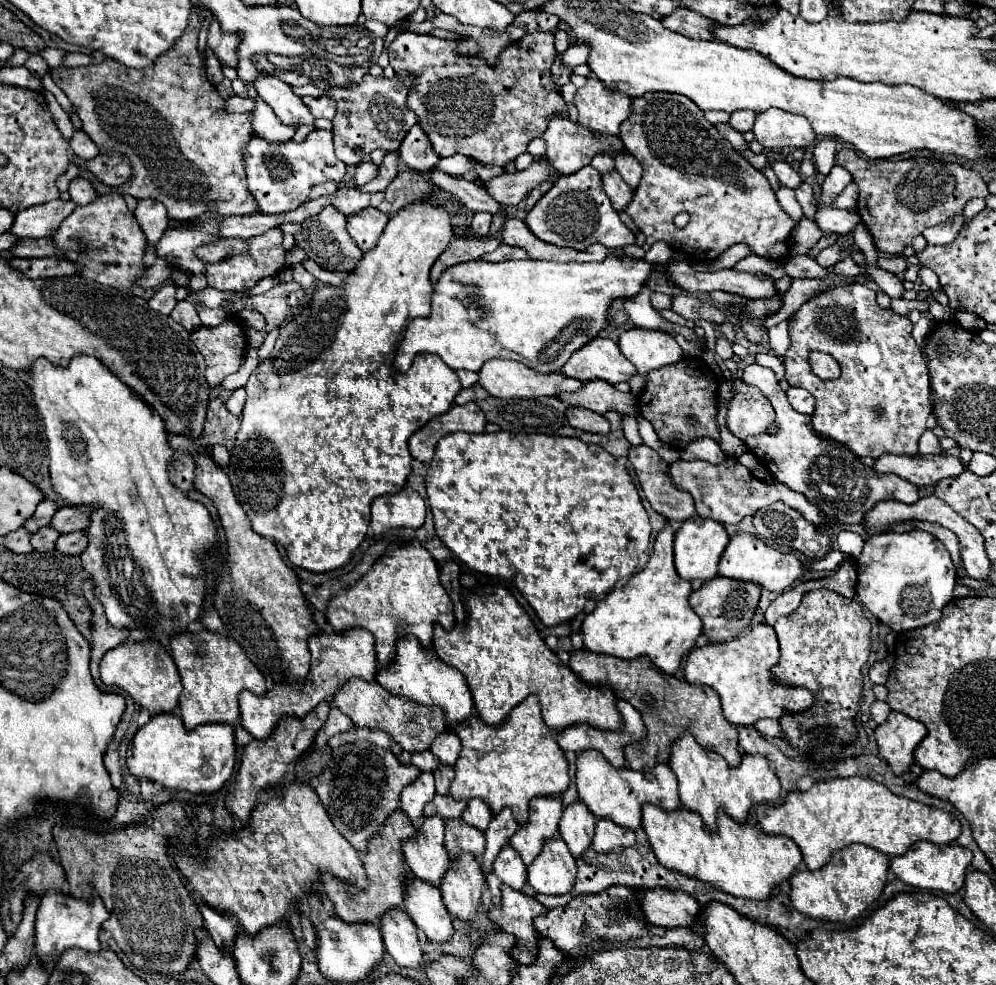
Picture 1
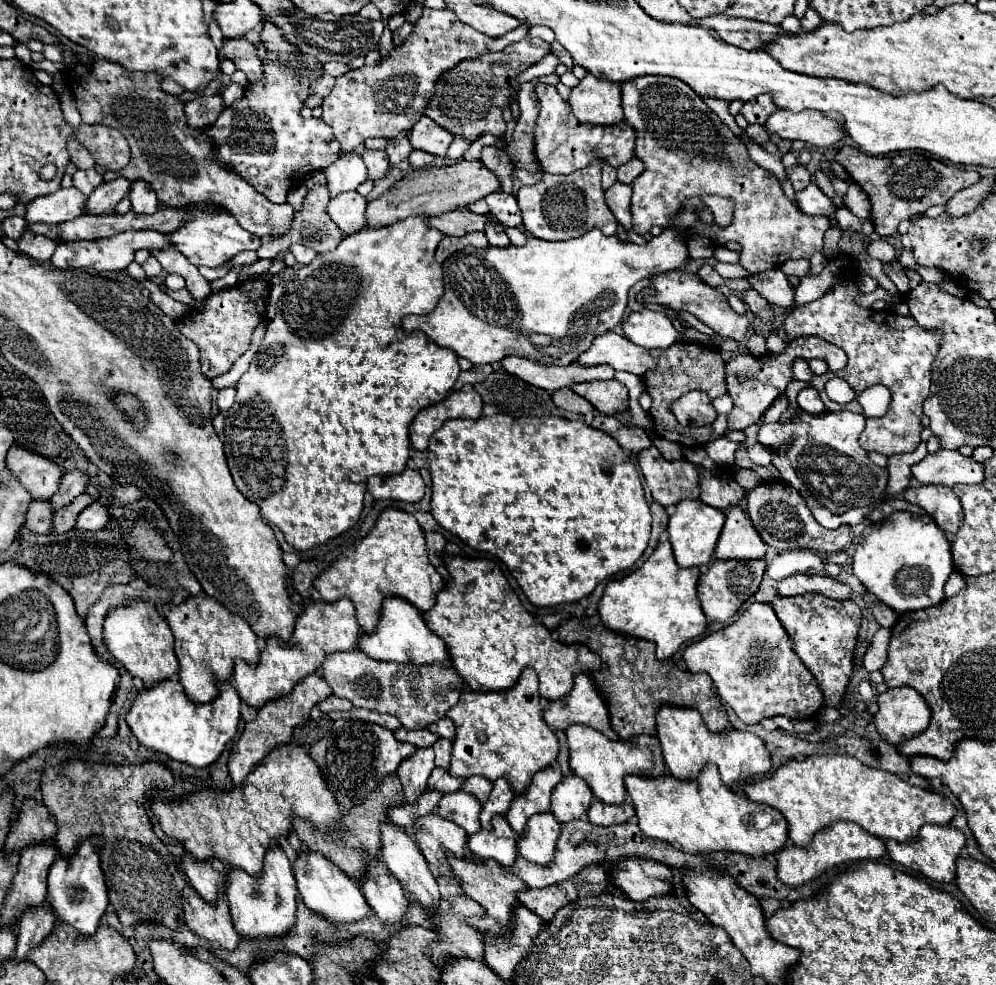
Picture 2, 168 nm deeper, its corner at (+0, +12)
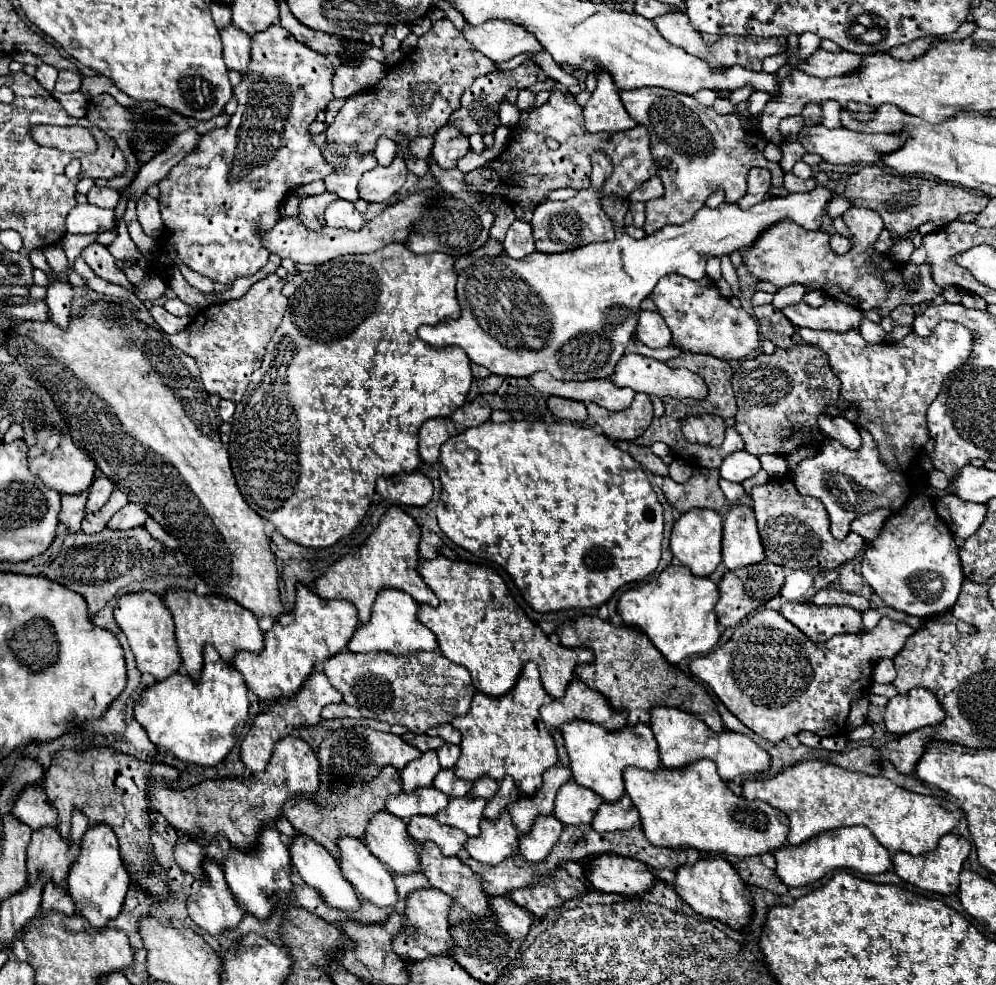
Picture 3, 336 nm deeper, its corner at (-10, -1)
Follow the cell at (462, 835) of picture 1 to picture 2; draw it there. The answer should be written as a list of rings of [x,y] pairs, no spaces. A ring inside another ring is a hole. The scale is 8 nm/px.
[[[463,791],[443,795],[443,799],[439,801],[439,807],[435,807],[433,811],[433,815],[439,815],[443,819],[457,823],[469,835],[481,831],[479,813],[481,813],[481,803],[473,795],[463,793]]]

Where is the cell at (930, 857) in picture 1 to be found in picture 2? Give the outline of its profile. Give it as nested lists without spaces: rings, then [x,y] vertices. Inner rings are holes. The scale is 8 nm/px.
[[[923,825],[917,839],[913,841],[905,841],[905,843],[899,843],[899,841],[887,841],[887,851],[889,851],[889,857],[917,873],[923,873],[925,877],[933,879],[933,881],[941,881],[941,883],[947,883],[947,881],[953,881],[955,879],[955,859],[959,857],[961,849],[965,847],[965,835],[951,827],[951,825]]]

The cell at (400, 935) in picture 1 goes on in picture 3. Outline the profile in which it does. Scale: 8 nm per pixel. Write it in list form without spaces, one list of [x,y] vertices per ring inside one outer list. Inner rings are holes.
[[[339,836],[337,846],[341,874],[353,890],[381,908],[393,906],[397,902],[397,892],[391,872],[369,852],[365,842],[353,836]]]

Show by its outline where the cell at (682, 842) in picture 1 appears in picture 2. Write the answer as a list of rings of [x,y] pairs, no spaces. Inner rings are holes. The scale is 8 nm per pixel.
[[[707,765],[693,781],[681,781],[671,775],[657,779],[627,775],[625,787],[633,801],[639,829],[647,837],[667,841],[683,853],[697,855],[729,851],[747,857],[765,857],[779,853],[787,845],[787,819],[769,805],[755,803],[733,793],[721,781],[715,765]]]

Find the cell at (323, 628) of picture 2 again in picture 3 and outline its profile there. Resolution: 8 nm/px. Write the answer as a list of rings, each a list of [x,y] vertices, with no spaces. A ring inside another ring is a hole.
[[[297,584],[297,598],[293,608],[293,622],[281,626],[275,622],[271,630],[265,632],[265,646],[261,652],[237,652],[233,658],[233,668],[237,668],[247,688],[257,694],[259,700],[277,700],[281,696],[293,696],[309,672],[329,656],[347,648],[347,640],[359,626],[357,610],[349,602],[329,602],[313,594],[305,584]]]

